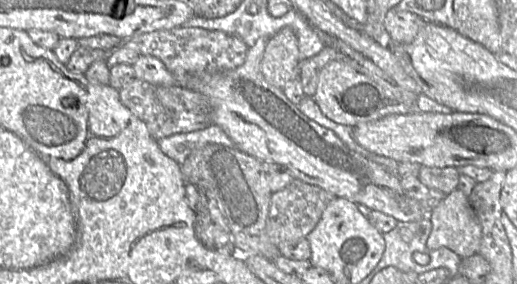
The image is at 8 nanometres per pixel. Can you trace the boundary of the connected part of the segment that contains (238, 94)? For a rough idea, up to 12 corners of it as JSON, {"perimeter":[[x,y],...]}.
{"perimeter":[[266,39],[227,71],[135,77],[206,96],[238,149],[398,221],[427,216],[399,176],[264,79]]}

